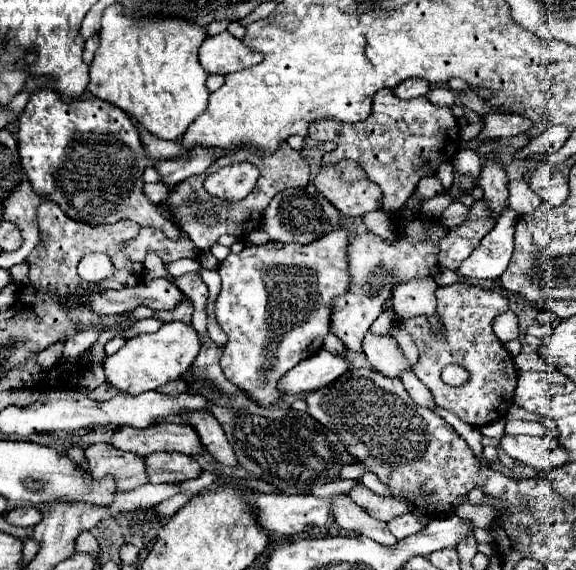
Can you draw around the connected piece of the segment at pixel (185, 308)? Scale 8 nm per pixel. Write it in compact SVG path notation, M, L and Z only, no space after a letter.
M184 299L176 309L170 309L170 311L154 311L154 317L160 319L162 323L182 321L182 323L190 325L192 323L192 303L190 303L190 299Z

